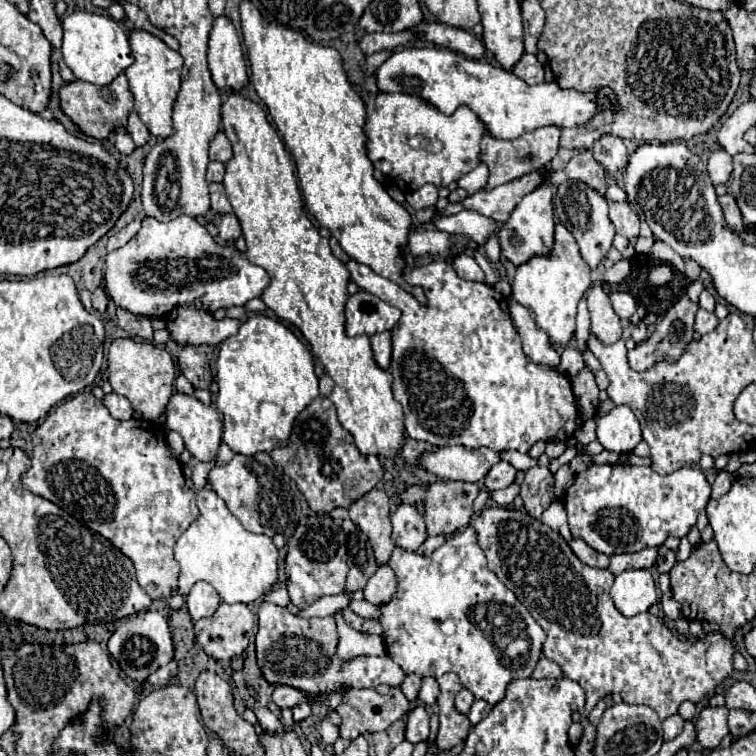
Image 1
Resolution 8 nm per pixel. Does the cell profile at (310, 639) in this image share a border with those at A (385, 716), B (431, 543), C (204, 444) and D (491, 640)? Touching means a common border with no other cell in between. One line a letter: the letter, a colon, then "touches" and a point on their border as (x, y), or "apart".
A: touches (360, 688)
B: apart
C: apart
D: touches (396, 663)

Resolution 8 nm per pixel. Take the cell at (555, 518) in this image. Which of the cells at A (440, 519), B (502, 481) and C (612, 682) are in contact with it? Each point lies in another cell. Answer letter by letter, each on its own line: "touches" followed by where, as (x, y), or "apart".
A: apart
B: apart
C: touches (555, 530)

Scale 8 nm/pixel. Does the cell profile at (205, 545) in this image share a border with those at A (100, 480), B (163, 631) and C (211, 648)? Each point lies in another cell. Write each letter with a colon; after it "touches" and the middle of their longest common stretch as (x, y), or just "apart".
A: touches (178, 539)
B: apart
C: touches (235, 603)

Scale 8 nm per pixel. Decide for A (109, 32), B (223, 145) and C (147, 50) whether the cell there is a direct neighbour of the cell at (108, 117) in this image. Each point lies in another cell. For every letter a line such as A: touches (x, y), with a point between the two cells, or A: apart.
A: touches (88, 81)
B: apart
C: touches (130, 90)

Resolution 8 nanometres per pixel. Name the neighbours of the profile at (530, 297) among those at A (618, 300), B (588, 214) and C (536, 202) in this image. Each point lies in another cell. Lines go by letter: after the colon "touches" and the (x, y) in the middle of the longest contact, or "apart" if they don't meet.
A: apart
B: touches (576, 243)
C: touches (543, 253)

